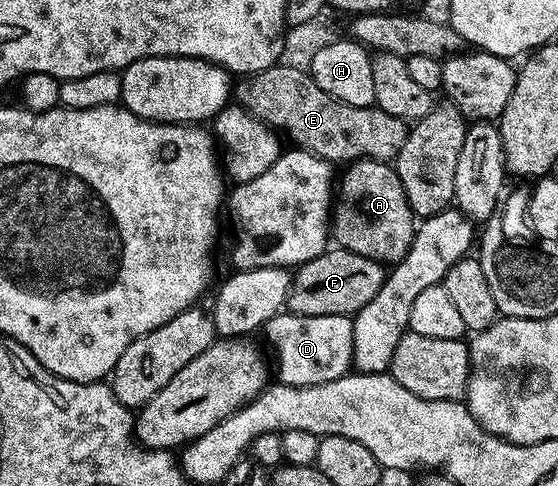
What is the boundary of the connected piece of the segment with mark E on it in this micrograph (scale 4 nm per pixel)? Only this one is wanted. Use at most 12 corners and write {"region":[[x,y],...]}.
{"region":[[277,62],[239,105],[329,162],[394,160],[408,126]]}

